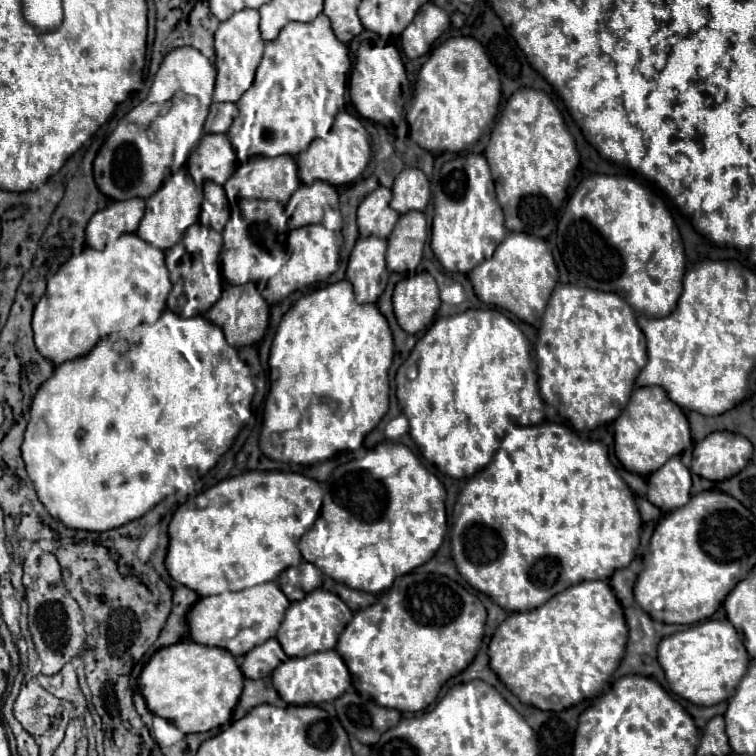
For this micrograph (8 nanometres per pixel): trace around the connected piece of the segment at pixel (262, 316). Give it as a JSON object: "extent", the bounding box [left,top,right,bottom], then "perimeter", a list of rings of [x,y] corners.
{"extent":[206,284,270,348],"perimeter":[[[244,284],[244,286],[224,288],[222,298],[206,312],[206,318],[224,330],[230,346],[242,348],[242,346],[252,346],[256,342],[260,342],[260,338],[264,336],[266,326],[268,326],[268,312],[270,312],[270,306],[260,296],[256,286]]]}

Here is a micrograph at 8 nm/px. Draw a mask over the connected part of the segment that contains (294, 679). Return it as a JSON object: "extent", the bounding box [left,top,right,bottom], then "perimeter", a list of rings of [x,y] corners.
{"extent":[272,650,350,704],"perimeter":[[[336,650],[314,652],[304,658],[288,658],[274,670],[272,684],[288,704],[320,704],[340,698],[350,688],[350,672]]]}

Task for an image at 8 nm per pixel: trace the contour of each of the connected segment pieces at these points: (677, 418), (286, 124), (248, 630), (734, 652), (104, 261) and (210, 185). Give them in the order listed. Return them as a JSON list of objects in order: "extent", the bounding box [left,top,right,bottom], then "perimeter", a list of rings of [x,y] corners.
[{"extent":[614,386,692,476],"perimeter":[[[660,386],[636,388],[632,392],[626,410],[614,422],[616,456],[628,472],[640,476],[650,476],[652,470],[658,470],[660,466],[664,466],[666,460],[682,454],[691,445],[692,438],[687,417]]]},{"extent":[228,14,348,162],"perimeter":[[[324,14],[306,24],[286,24],[278,40],[266,42],[254,84],[236,102],[238,116],[228,130],[228,138],[238,160],[248,162],[252,156],[296,156],[304,152],[312,140],[330,130],[334,116],[345,107],[348,72],[348,48],[338,42]]]},{"extent":[188,578,290,656],"perimeter":[[[277,578],[240,590],[240,592],[224,592],[218,596],[206,596],[206,598],[200,598],[188,614],[190,636],[198,644],[224,648],[232,656],[244,656],[254,646],[260,646],[262,642],[276,636],[276,630],[288,606],[290,602],[284,596],[284,592],[278,588]]]},{"extent":[658,620,750,706],"perimeter":[[[704,620],[666,636],[658,644],[658,662],[674,694],[698,706],[714,706],[734,696],[738,682],[748,670],[750,656],[728,620]]]},{"extent":[32,234,172,364],"perimeter":[[[124,234],[122,238],[108,242],[104,250],[84,248],[78,256],[72,256],[48,280],[48,288],[34,308],[32,330],[38,352],[50,362],[62,364],[86,356],[96,346],[96,342],[106,338],[108,334],[118,334],[126,338],[126,334],[135,327],[160,318],[160,314],[166,310],[166,298],[172,288],[164,264],[165,251],[150,246],[136,234]]]},{"extent":[199,182,230,232],"perimeter":[[[206,182],[203,193],[205,199],[201,206],[199,223],[221,232],[230,216],[224,188],[214,182]]]}]

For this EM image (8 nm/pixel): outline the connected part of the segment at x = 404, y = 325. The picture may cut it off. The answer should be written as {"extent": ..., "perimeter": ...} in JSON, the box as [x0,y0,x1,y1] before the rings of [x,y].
{"extent":[392,272,440,334],"perimeter":[[[420,272],[400,280],[392,296],[398,326],[408,334],[416,334],[432,324],[436,318],[436,310],[440,308],[438,294],[440,290],[436,286],[436,280],[428,272]]]}

